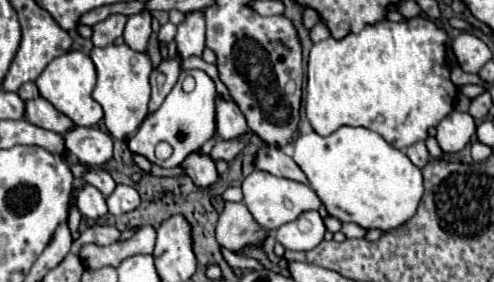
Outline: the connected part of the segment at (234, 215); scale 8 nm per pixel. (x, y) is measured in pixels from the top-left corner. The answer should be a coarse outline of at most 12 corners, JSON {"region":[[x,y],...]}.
{"region":[[226,202],[216,224],[220,246],[258,242],[260,226],[242,202]]}

